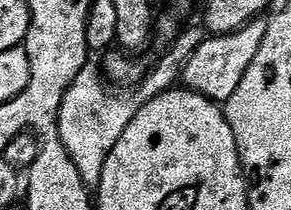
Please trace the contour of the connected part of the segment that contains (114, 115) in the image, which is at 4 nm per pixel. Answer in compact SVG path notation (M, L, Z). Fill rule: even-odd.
M183 27L173 43L167 47L171 48L151 66L150 73L146 77L143 75L137 81L133 90L118 90L115 91L118 93L113 96L109 92L111 89L99 65L97 68L94 62L87 63L86 68L80 70L80 74L76 74L76 82L72 82L72 86L67 90L58 115L58 133L76 170L80 170L87 188L97 189L100 178L104 174L104 162L108 154L112 154L112 146L120 142L120 134L128 130L128 122L132 122L132 118L136 118L138 111L148 102L152 102L152 98L171 91L181 81L182 71L188 58L192 58L196 46L200 46L200 42L204 39L203 29L198 28Z

